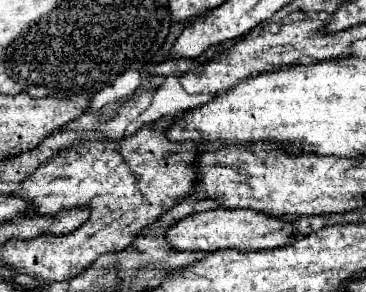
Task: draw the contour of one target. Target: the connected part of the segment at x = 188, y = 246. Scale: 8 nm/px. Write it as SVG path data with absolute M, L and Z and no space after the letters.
M230 208L198 212L166 228L166 242L178 252L212 252L222 248L226 250L236 248L238 252L246 254L254 250L284 246L290 236L292 236L292 224L288 220L264 216L252 210L230 210Z

